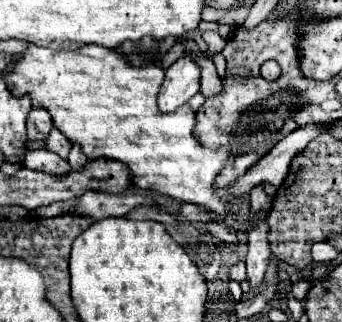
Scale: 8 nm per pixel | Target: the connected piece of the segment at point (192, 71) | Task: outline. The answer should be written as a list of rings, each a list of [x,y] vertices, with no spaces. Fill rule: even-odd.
[[[184,52],[168,70],[158,94],[160,112],[174,112],[200,90],[200,66]]]

